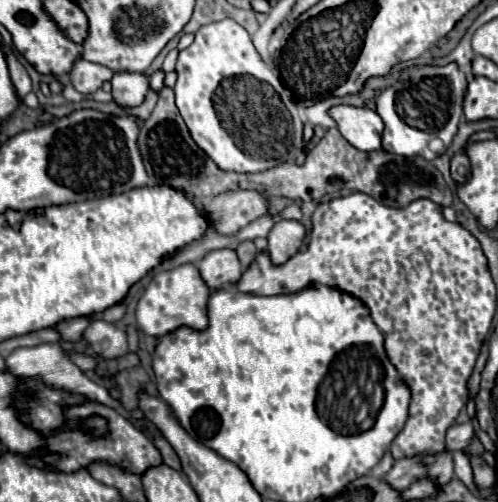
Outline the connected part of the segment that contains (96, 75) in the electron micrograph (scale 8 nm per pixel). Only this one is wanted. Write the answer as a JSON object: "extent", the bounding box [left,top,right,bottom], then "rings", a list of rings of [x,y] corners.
{"extent":[69,57,113,93],"rings":[[[79,57],[75,63],[73,63],[73,69],[69,71],[69,79],[71,79],[71,85],[79,91],[79,93],[95,93],[105,81],[109,81],[113,77],[111,69],[103,67],[103,65],[97,65],[97,63],[91,63],[91,61],[85,61],[83,57]]]}

